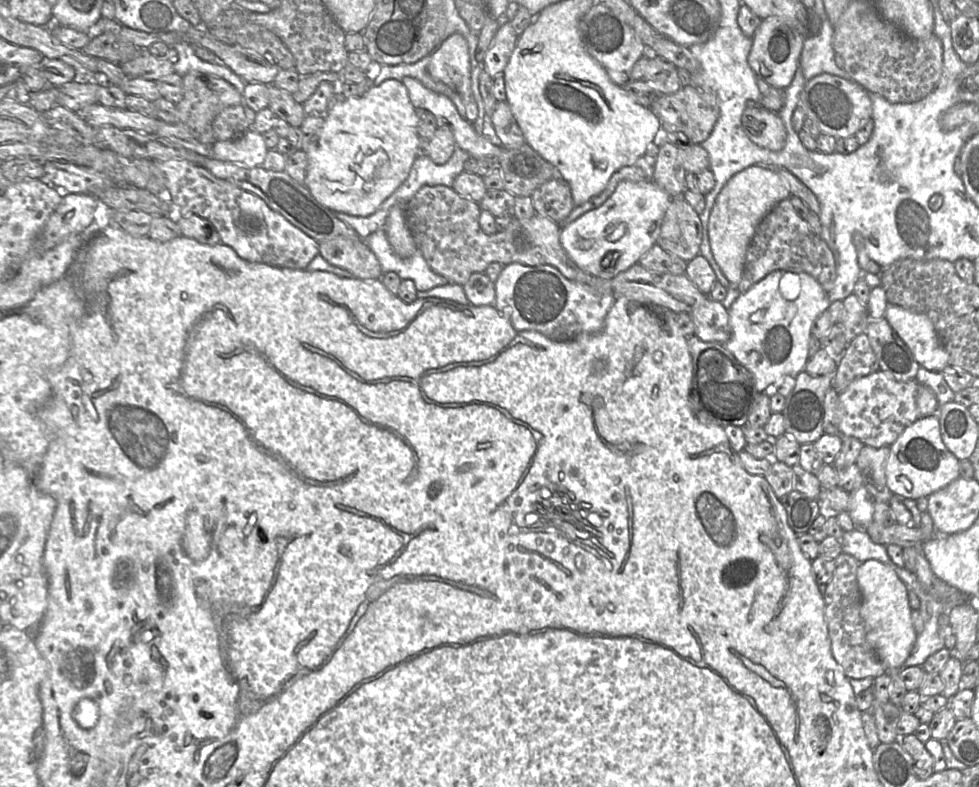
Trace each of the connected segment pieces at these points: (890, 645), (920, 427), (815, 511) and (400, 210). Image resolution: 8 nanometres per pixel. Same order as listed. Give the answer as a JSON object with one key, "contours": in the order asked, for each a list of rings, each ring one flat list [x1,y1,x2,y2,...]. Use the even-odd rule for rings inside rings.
{"contours":[[[874,559,859,564,857,580,862,594,861,617,864,622,866,639,887,669,899,669,912,652,918,634,912,623,912,609,908,600,905,583,890,566]],[[937,414,918,418,904,429,889,448,885,478,894,496,915,500,922,496,928,497,960,476,960,460,942,441]],[[796,490,779,500,786,510,790,527,797,535,807,533,824,508,818,499,810,499]],[[393,206,384,226,390,245,401,258,411,257,418,249,407,223,405,206]]]}

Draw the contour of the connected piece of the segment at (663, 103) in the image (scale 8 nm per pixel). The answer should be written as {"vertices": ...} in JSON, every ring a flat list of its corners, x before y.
{"vertices":[[695,86,681,87,675,93,659,95,649,107,660,119,660,136,677,146,700,144,711,134,719,117,719,105,715,94]]}

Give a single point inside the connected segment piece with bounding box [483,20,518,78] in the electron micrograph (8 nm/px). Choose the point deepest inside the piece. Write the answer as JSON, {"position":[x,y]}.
{"position":[497,56]}

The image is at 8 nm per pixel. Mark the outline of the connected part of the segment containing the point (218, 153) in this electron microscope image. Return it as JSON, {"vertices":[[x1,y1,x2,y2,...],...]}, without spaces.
{"vertices":[[252,127,235,139,213,144,213,158,246,168,261,166,268,151,262,134]]}

